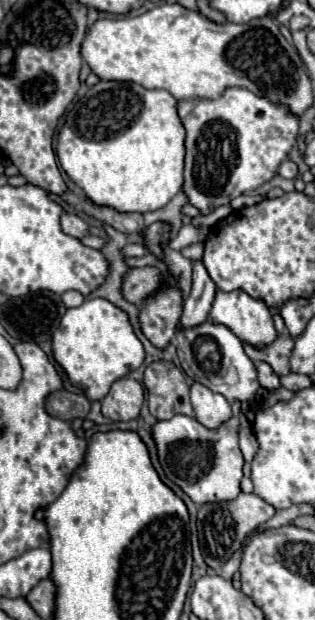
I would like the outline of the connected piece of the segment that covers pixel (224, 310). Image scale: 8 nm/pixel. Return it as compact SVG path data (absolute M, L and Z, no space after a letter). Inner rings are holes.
M218 291L210 309L212 323L224 323L242 343L268 343L276 341L276 329L270 309L264 301L252 299L244 291Z

